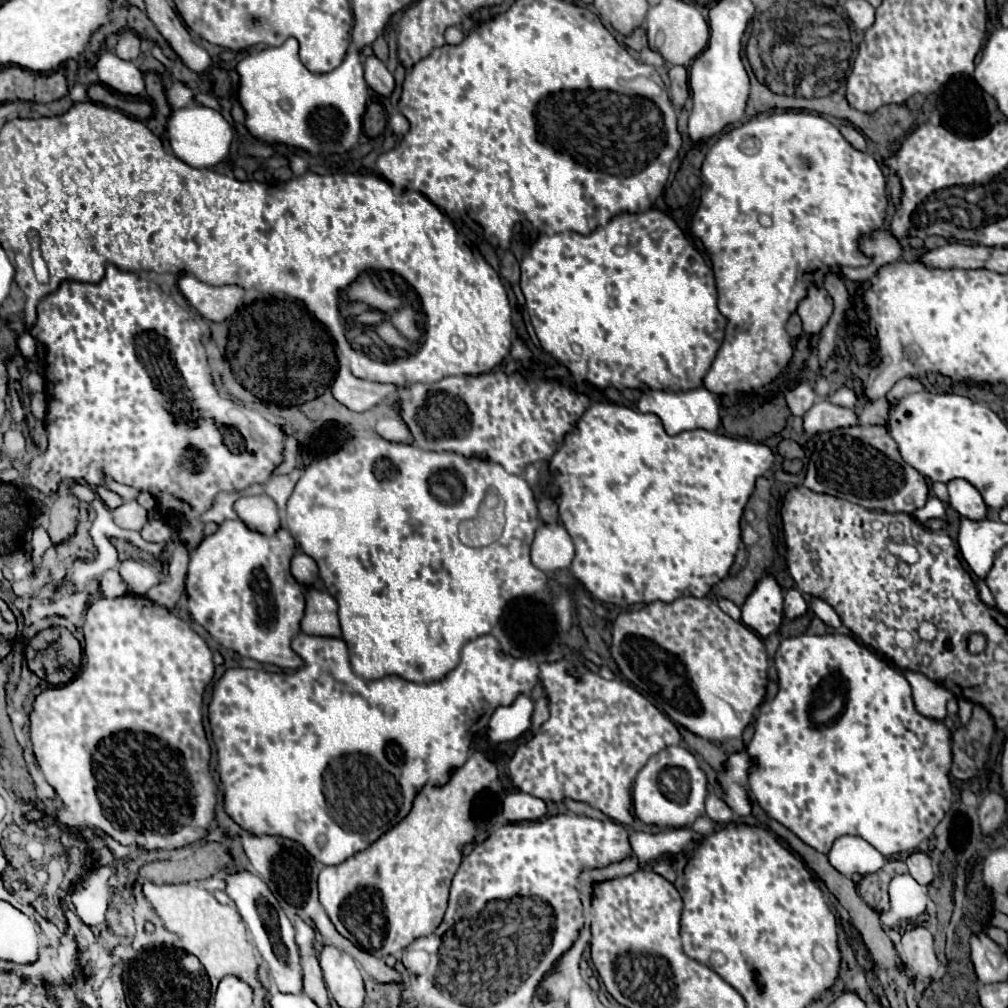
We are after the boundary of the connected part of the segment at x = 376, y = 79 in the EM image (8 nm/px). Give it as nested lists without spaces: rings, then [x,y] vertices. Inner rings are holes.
[[[374,55],[364,61],[364,77],[366,77],[366,83],[368,83],[380,97],[390,97],[390,95],[394,93],[394,87],[396,87],[394,77],[392,77],[390,71],[386,69],[386,65],[384,65],[380,59],[376,59]]]

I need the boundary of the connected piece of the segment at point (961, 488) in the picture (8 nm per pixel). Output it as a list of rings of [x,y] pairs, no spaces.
[[[962,479],[950,481],[948,493],[950,493],[950,505],[952,505],[952,509],[958,511],[960,517],[966,517],[970,521],[986,519],[988,507],[986,507],[982,495],[968,481],[962,481]]]

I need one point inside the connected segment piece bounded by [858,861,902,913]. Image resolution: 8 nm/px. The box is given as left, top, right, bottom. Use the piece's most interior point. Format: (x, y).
(874, 888)

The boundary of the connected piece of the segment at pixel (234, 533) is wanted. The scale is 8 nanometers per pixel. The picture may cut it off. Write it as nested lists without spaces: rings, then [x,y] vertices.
[[[240,519],[224,521],[218,531],[206,537],[190,555],[188,575],[186,575],[186,599],[190,613],[196,623],[200,623],[212,639],[216,639],[226,649],[282,669],[300,669],[304,661],[290,647],[292,639],[300,633],[300,621],[304,617],[306,599],[302,585],[290,573],[290,561],[298,553],[298,543],[284,529],[276,529],[272,535],[248,529]]]

